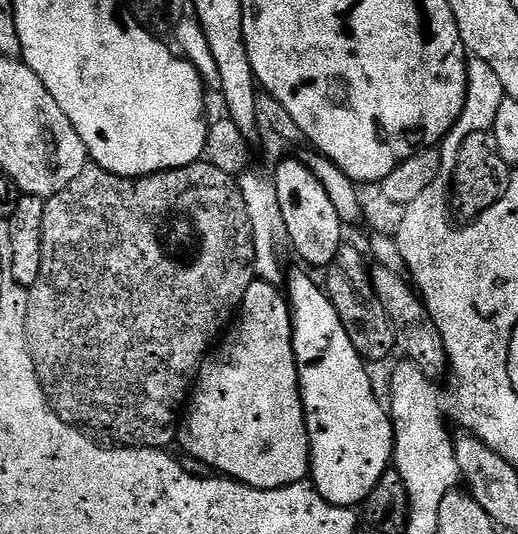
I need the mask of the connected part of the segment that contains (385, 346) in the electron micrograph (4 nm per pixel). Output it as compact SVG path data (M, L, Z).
M350 244L340 246L337 256L333 256L331 263L325 267L325 274L327 274L325 289L329 300L333 304L333 308L337 308L337 316L341 316L341 324L345 324L345 332L349 332L349 340L353 340L353 348L357 348L363 361L374 364L374 362L385 361L391 353L394 355L397 347L393 328L389 324L389 316L385 316L385 308L381 308L381 300L377 300L377 292L371 286L371 270L364 251L361 252L357 247L350 246Z

